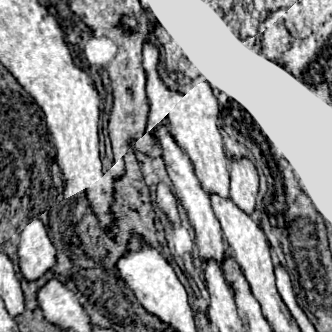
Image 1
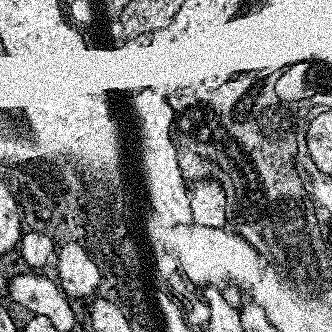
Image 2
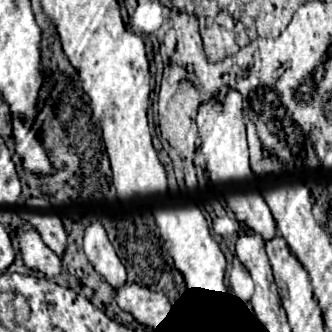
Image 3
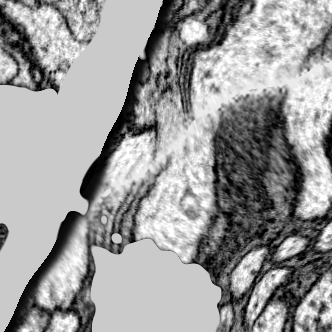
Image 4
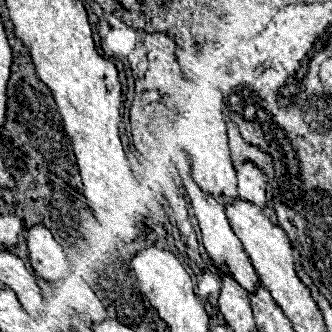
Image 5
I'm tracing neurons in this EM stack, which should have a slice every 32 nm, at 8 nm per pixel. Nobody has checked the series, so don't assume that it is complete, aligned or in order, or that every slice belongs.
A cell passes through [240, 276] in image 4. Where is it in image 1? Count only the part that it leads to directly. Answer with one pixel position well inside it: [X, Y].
[38, 258]

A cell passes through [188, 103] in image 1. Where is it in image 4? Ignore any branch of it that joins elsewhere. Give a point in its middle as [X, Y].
[131, 157]

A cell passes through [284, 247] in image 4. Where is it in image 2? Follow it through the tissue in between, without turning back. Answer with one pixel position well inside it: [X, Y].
[36, 249]

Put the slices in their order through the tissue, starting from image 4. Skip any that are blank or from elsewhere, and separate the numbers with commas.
4, 3, 5, 2, 1

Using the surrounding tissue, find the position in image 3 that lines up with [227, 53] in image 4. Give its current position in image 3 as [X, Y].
[117, 38]

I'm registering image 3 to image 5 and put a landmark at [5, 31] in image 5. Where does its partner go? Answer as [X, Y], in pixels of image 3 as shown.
[31, 8]

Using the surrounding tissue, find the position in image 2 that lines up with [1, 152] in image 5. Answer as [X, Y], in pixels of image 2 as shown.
[26, 172]

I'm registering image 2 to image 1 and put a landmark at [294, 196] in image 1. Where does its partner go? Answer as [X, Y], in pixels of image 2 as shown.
[273, 180]

